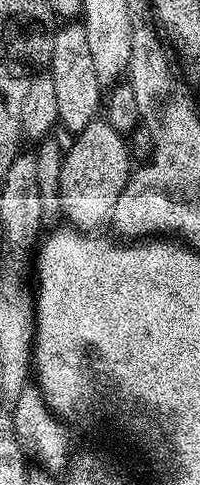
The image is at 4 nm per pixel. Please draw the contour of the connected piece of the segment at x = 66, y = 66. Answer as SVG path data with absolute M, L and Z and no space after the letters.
M63 22L56 27L49 68L53 94L57 96L58 119L68 128L68 133L80 132L90 120L96 119L95 111L101 108L101 85L93 70L93 56L89 54L82 23Z

